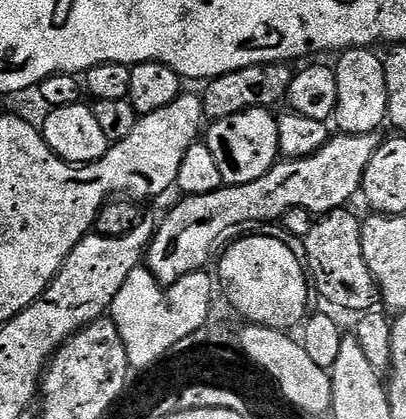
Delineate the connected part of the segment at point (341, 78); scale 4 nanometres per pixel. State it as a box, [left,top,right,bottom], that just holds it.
[332,48,390,136]

